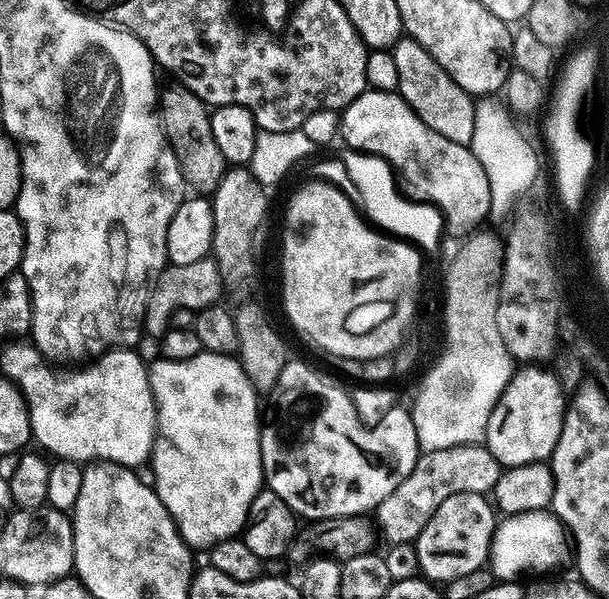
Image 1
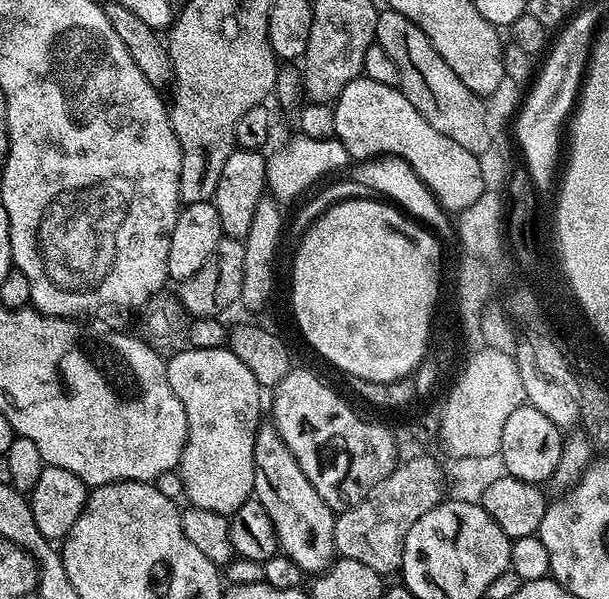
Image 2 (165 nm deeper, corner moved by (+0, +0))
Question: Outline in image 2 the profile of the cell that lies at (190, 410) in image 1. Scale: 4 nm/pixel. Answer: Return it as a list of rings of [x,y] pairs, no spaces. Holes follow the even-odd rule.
[[[187,347],[183,352],[167,357],[168,381],[170,390],[178,394],[182,406],[186,410],[188,437],[180,455],[178,473],[184,483],[184,492],[188,495],[187,503],[193,508],[212,510],[226,517],[231,517],[238,506],[250,499],[254,486],[254,442],[256,430],[261,427],[260,395],[262,389],[259,382],[234,358],[228,347],[214,350],[198,350]]]

